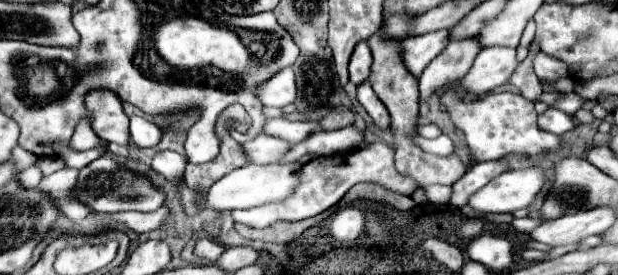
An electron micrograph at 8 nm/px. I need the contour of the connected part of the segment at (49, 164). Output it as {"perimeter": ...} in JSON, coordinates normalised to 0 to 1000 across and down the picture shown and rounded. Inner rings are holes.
{"perimeter":[[[66,571],[66,578],[60,585],[60,607],[63,607],[66,629],[76,644],[76,636],[83,636],[83,629],[102,615],[105,593],[102,593],[99,578],[89,578],[89,571],[86,571],[86,578],[79,578],[79,571]]]}

